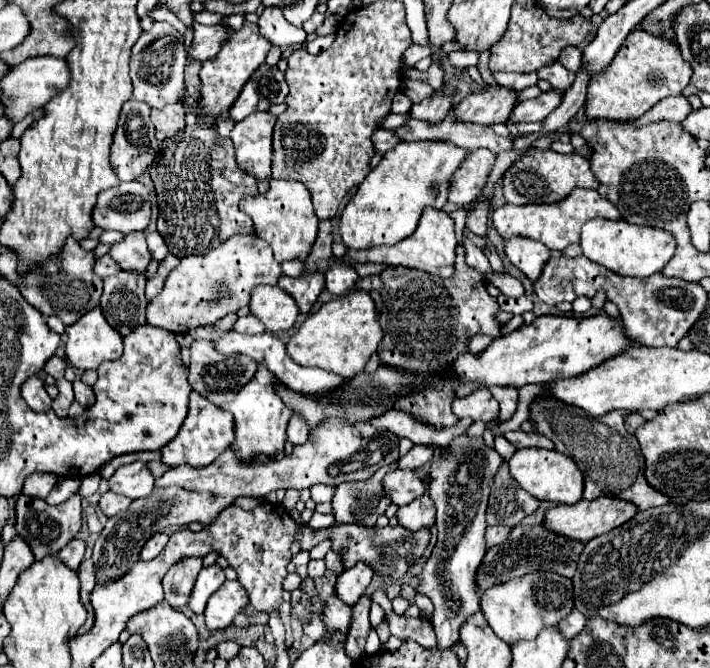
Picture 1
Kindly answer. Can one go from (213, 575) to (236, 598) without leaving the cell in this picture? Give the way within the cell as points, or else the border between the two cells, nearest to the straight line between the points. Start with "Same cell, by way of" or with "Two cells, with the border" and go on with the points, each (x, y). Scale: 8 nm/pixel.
Two cells, with the border (201, 615), (204, 613), (209, 597), (226, 580)

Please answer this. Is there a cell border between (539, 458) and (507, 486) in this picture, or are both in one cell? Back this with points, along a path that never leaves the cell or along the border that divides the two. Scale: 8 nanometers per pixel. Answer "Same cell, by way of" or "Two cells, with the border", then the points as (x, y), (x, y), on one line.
Two cells, with the border (508, 462), (511, 477), (519, 483), (521, 489), (524, 489), (529, 495), (536, 497), (540, 502)

